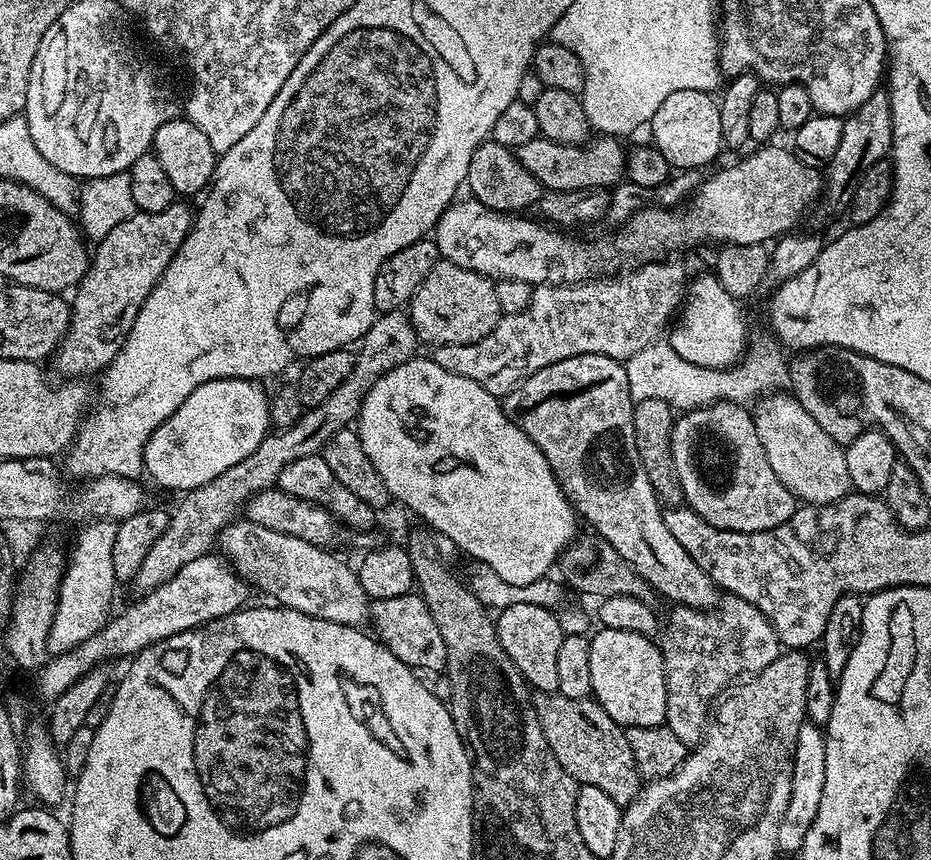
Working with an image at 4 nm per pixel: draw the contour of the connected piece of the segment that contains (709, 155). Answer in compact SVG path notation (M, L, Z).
M678 90L670 94L650 122L651 143L676 170L704 170L724 148L719 103L702 90Z

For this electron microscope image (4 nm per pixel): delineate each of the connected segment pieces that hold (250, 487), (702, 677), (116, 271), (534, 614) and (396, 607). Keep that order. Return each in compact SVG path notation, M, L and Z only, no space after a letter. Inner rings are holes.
M407 311L379 313L372 321L370 330L366 330L364 339L359 341L360 352L355 353L356 365L352 368L350 378L346 378L346 382L342 382L342 386L338 386L338 390L334 390L334 394L330 394L326 402L305 410L298 422L294 422L294 426L281 428L275 434L265 436L258 450L254 450L254 454L246 454L246 458L242 458L238 466L230 466L230 470L218 474L218 478L190 489L177 499L180 501L177 502L176 509L171 509L166 530L162 530L162 538L158 538L158 542L150 546L145 561L142 566L138 566L138 574L134 574L130 581L130 588L136 594L152 592L162 586L162 582L170 582L170 578L174 578L174 574L178 574L182 566L194 562L194 558L209 555L217 547L220 531L237 519L248 499L273 487L290 462L323 453L324 443L338 434L338 430L349 427L360 415L364 395L373 382L394 366L402 366L407 360L413 359L417 355L416 347L416 331L412 321L408 319Z
M728 594L715 608L673 607L668 621L663 621L662 635L659 637L660 653L664 655L664 677L666 678L666 718L664 724L682 738L689 746L700 743L704 729L710 719L710 709L714 701L729 686L749 674L762 671L770 662L779 658L782 645L776 636L774 626L750 602Z
M174 202L166 210L157 212L138 210L130 218L126 218L126 222L118 222L118 226L114 226L114 230L110 230L110 234L106 234L106 238L102 238L95 245L96 252L94 248L88 268L84 271L84 277L74 289L76 297L71 297L70 300L72 317L68 329L56 345L54 361L56 360L56 368L60 371L57 373L61 377L89 378L88 376L92 375L95 377L103 372L118 354L126 334L130 334L134 326L134 318L138 318L138 310L142 310L142 302L146 302L146 298L162 278L166 266L170 266L178 246L182 246L186 234L192 228L194 212L184 204L187 203Z
M514 605L500 610L495 621L498 642L502 642L502 650L522 673L529 689L558 693L558 650L565 638L559 615L542 606Z
M409 594L398 598L372 600L370 604L370 625L375 639L394 654L405 666L413 670L425 668L428 672L443 673L448 667L446 642L442 639L442 630L434 622L434 614L426 606L423 596Z

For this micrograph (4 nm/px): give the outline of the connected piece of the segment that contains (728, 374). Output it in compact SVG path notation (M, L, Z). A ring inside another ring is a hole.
M659 340L643 347L638 354L634 354L625 363L627 370L628 388L631 390L633 401L645 400L646 398L662 398L672 407L678 410L691 410L704 407L706 404L719 402L736 403L745 405L755 401L763 394L787 391L792 387L792 379L789 376L787 359L783 358L781 347L773 340L755 340L745 349L740 362L729 368L710 368L695 366L692 362L675 354L674 348L666 340Z

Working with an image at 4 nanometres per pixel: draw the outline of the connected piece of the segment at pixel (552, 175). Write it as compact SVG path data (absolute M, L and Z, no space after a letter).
M597 135L583 144L563 144L536 136L515 149L518 162L538 178L543 188L550 192L573 192L587 188L611 189L625 179L626 148L619 139Z

